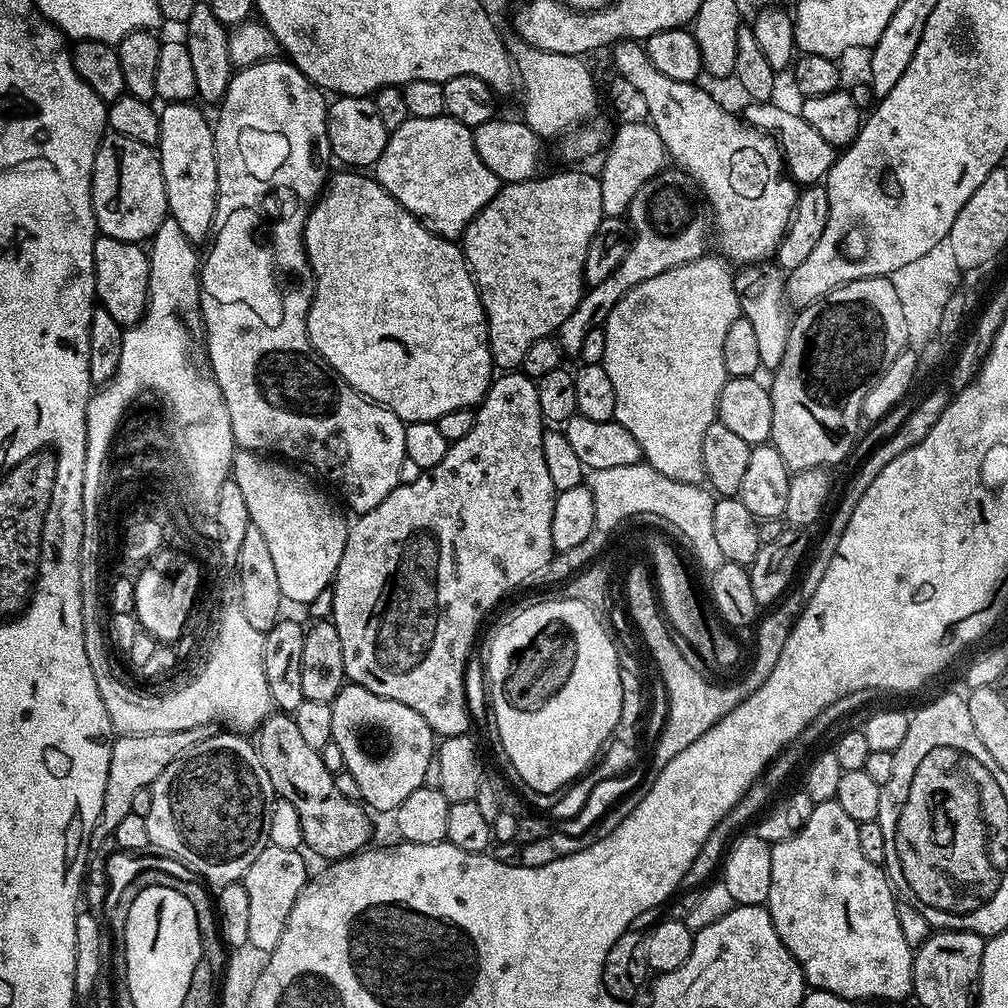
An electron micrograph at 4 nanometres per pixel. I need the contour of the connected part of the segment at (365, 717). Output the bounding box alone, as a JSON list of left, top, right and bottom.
[331,682,434,813]

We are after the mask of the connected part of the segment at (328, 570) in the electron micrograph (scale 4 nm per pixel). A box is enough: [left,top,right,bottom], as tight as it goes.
[230,450,350,606]

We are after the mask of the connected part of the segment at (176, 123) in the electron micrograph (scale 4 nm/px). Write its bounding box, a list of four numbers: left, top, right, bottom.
[158,103,218,245]

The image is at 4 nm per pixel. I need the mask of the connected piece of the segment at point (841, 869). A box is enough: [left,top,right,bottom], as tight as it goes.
[766,799,914,1002]

